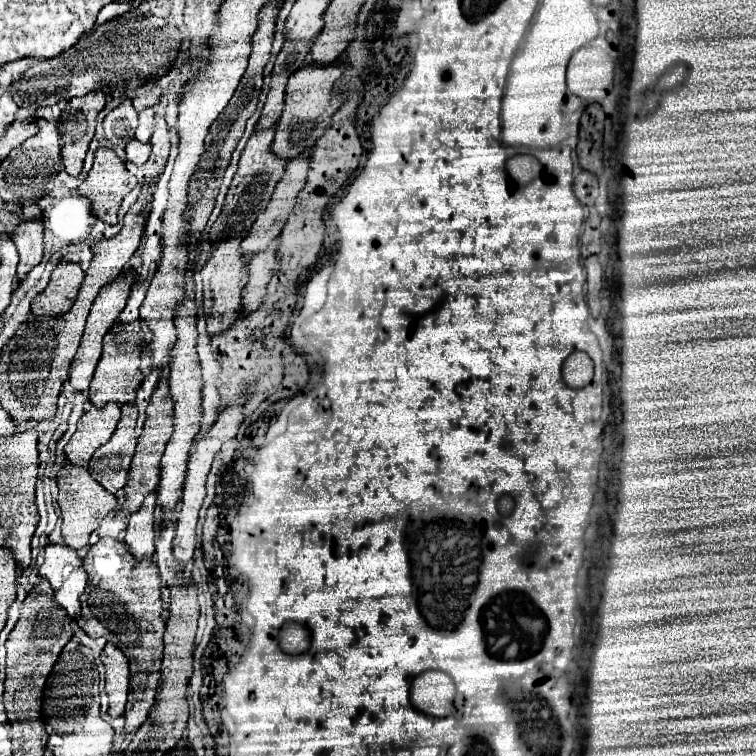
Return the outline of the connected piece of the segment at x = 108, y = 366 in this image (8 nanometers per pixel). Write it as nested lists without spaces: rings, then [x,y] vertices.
[[[114,322],[110,332],[104,336],[104,350],[98,360],[94,378],[88,388],[88,400],[96,406],[102,408],[106,402],[116,402],[116,404],[128,404],[134,402],[136,398],[136,388],[144,380],[138,364],[140,364],[140,352],[144,350],[146,342],[140,330],[140,322],[134,324],[124,324],[124,322]]]

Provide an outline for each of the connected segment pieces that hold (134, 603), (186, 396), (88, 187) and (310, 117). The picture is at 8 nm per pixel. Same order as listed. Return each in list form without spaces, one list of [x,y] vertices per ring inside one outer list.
[[[102,538],[98,544],[90,546],[88,556],[82,560],[82,566],[86,568],[88,584],[86,584],[86,592],[82,592],[82,596],[80,596],[80,604],[82,602],[98,602],[100,604],[102,602],[104,610],[106,610],[106,618],[84,616],[84,618],[74,618],[74,620],[88,636],[92,636],[92,638],[104,636],[108,642],[118,646],[130,662],[130,696],[128,696],[128,702],[126,702],[126,712],[124,712],[126,726],[124,726],[124,732],[122,732],[124,736],[128,736],[128,734],[134,734],[146,722],[148,712],[154,706],[156,686],[158,686],[158,680],[160,680],[160,662],[162,662],[162,650],[164,650],[164,644],[162,644],[164,622],[160,618],[160,614],[162,614],[160,576],[158,576],[156,566],[152,564],[152,560],[136,562],[130,556],[126,544],[112,540],[112,538]]]
[[[186,282],[186,296],[176,308],[176,328],[178,328],[178,340],[174,344],[174,354],[170,360],[170,394],[174,400],[174,432],[170,436],[170,442],[166,444],[166,450],[162,454],[162,472],[160,472],[160,488],[158,488],[158,504],[162,506],[164,514],[160,514],[160,520],[170,520],[170,510],[176,506],[176,502],[182,496],[182,482],[186,474],[188,464],[188,450],[198,434],[200,428],[200,360],[196,354],[196,306],[194,306],[194,282]]]
[[[110,148],[94,152],[94,164],[84,182],[78,186],[80,196],[92,204],[92,214],[106,224],[116,224],[122,198],[136,186],[136,176],[128,174],[124,162]]]
[[[302,66],[294,72],[287,82],[284,110],[276,124],[276,134],[272,142],[272,152],[282,160],[298,158],[300,154],[308,154],[316,144],[318,136],[322,136],[324,128],[330,124],[332,114],[340,106],[340,98],[332,98],[332,86],[342,76],[340,66]]]

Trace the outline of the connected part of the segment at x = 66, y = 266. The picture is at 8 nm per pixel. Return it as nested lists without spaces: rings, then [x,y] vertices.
[[[60,262],[50,274],[50,282],[44,292],[32,300],[32,312],[36,316],[58,316],[68,312],[76,300],[78,288],[84,280],[84,270],[76,262]]]

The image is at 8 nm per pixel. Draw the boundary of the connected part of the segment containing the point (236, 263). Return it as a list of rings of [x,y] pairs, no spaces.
[[[234,234],[226,240],[222,240],[220,244],[216,244],[210,260],[200,270],[200,276],[202,276],[202,282],[204,282],[206,330],[212,336],[220,334],[220,328],[230,328],[236,322],[236,312],[240,308],[240,292],[246,284],[246,270],[244,270],[244,262],[242,262],[246,258],[238,250],[240,238],[242,238],[242,234]]]

